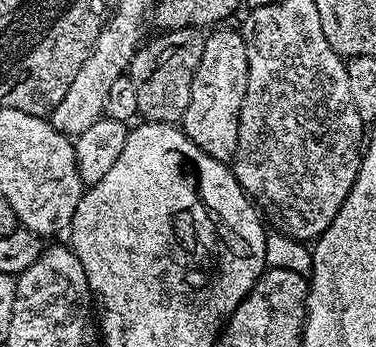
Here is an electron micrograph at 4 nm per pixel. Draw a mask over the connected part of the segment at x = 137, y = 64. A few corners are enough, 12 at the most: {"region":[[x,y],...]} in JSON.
{"region":[[170,28],[127,75],[148,123],[177,124],[206,33]]}

